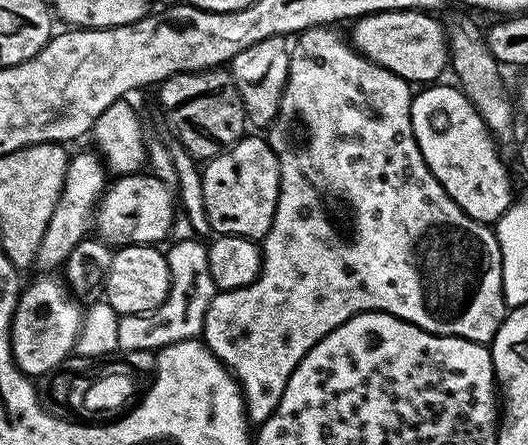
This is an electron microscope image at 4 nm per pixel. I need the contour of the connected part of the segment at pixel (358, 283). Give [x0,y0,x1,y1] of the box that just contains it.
[201,25,509,423]

